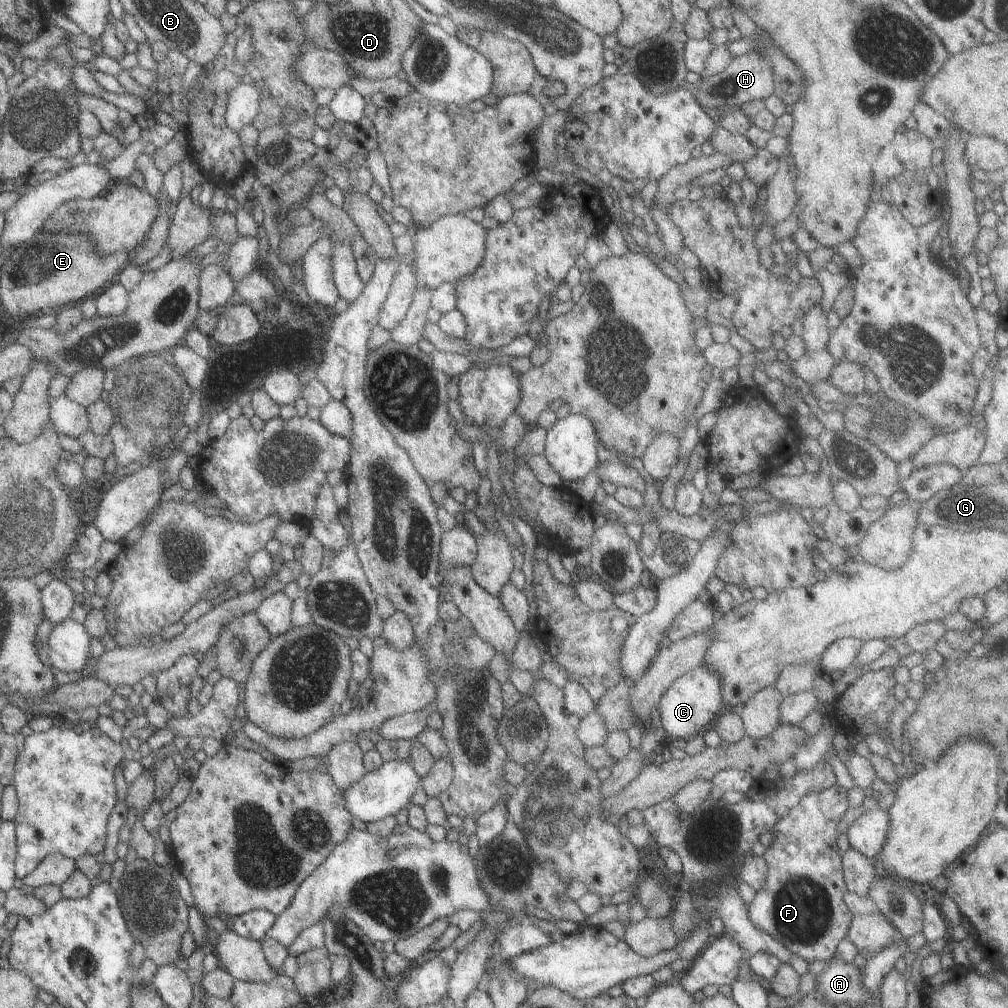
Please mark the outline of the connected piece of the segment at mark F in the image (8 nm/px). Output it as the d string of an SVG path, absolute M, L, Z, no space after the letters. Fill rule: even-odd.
M833 784L827 789L803 796L796 806L789 808L784 816L779 817L771 830L773 842L765 848L762 856L766 865L763 885L746 904L747 917L756 928L807 963L827 961L836 955L836 946L846 936L852 918L842 900L846 887L836 844L836 837L839 835L836 829L848 808L846 790Z

